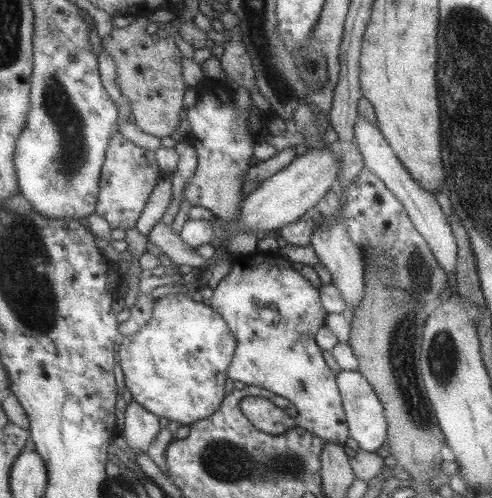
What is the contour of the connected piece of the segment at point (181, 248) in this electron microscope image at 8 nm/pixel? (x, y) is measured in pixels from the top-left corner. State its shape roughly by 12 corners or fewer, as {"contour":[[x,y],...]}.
{"contour":[[158,221],[147,237],[185,270],[208,261]]}

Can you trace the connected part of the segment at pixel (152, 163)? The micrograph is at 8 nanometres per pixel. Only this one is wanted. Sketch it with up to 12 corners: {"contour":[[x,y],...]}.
{"contour":[[110,137],[95,213],[134,228],[161,174],[152,150]]}

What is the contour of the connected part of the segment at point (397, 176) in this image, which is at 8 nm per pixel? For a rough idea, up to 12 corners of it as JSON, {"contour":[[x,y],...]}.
{"contour":[[376,125],[353,131],[366,168],[404,205],[440,266],[455,275],[458,250],[436,196],[398,160]]}

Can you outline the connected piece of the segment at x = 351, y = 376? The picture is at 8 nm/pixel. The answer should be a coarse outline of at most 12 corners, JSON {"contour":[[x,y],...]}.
{"contour":[[343,369],[337,385],[359,449],[388,439],[384,407],[359,370]]}

